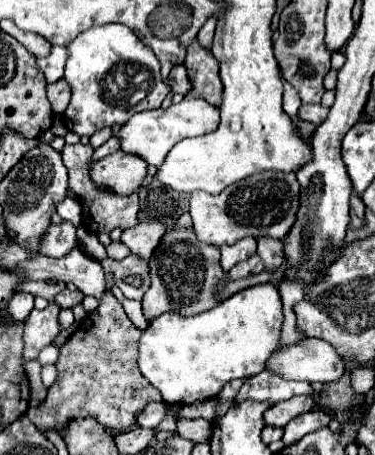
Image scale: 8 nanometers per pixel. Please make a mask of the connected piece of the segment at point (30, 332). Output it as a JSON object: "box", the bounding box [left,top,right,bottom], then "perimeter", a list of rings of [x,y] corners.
{"box":[23,303,59,361],"perimeter":[[[49,303],[47,309],[43,311],[37,311],[33,309],[27,323],[25,323],[25,335],[23,335],[23,341],[25,341],[25,351],[23,351],[23,359],[25,361],[33,361],[37,359],[39,351],[47,345],[53,343],[53,339],[59,335],[59,321],[57,321],[57,315],[59,315],[59,305],[55,303]]]}

